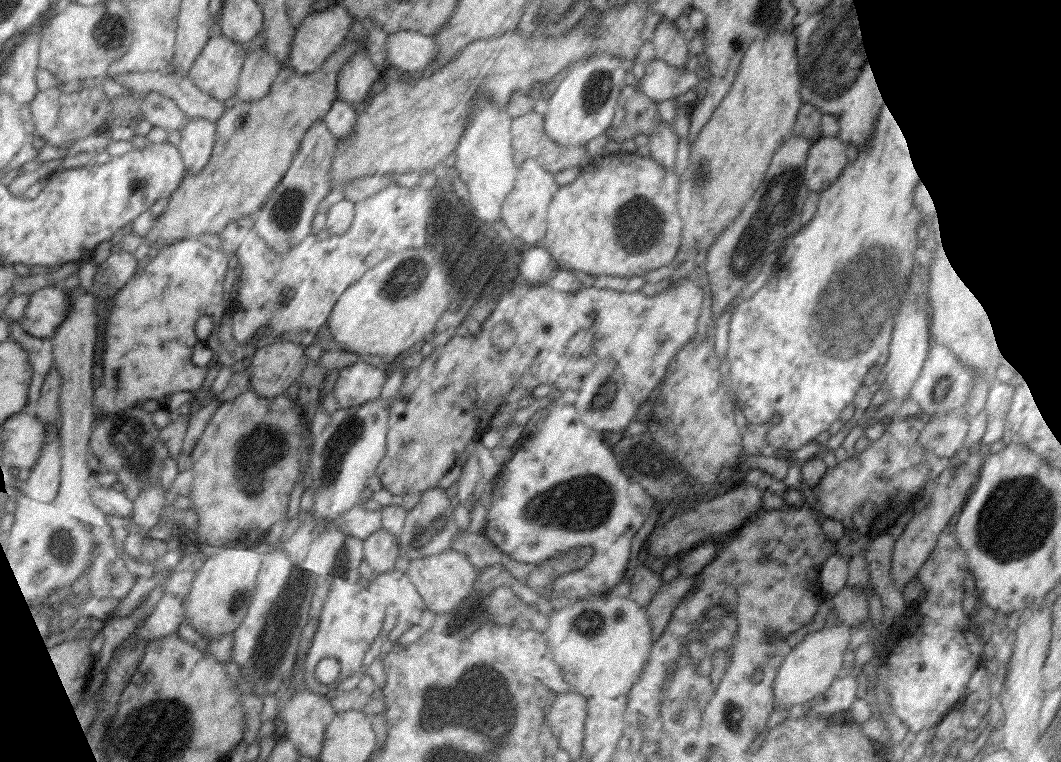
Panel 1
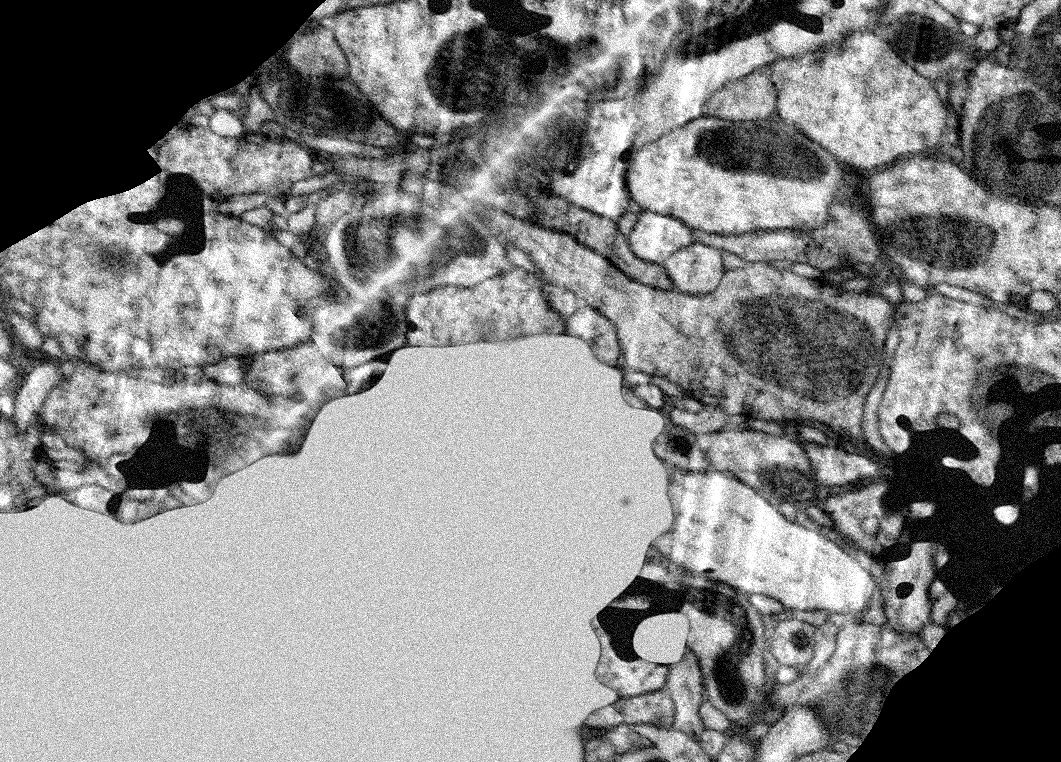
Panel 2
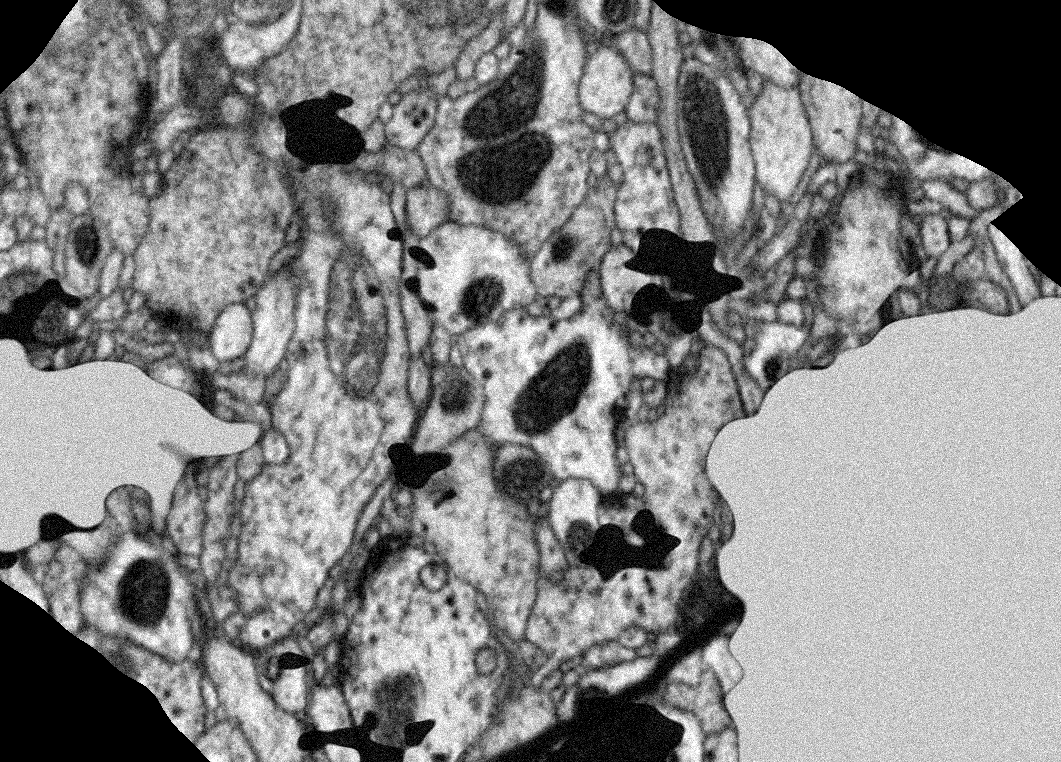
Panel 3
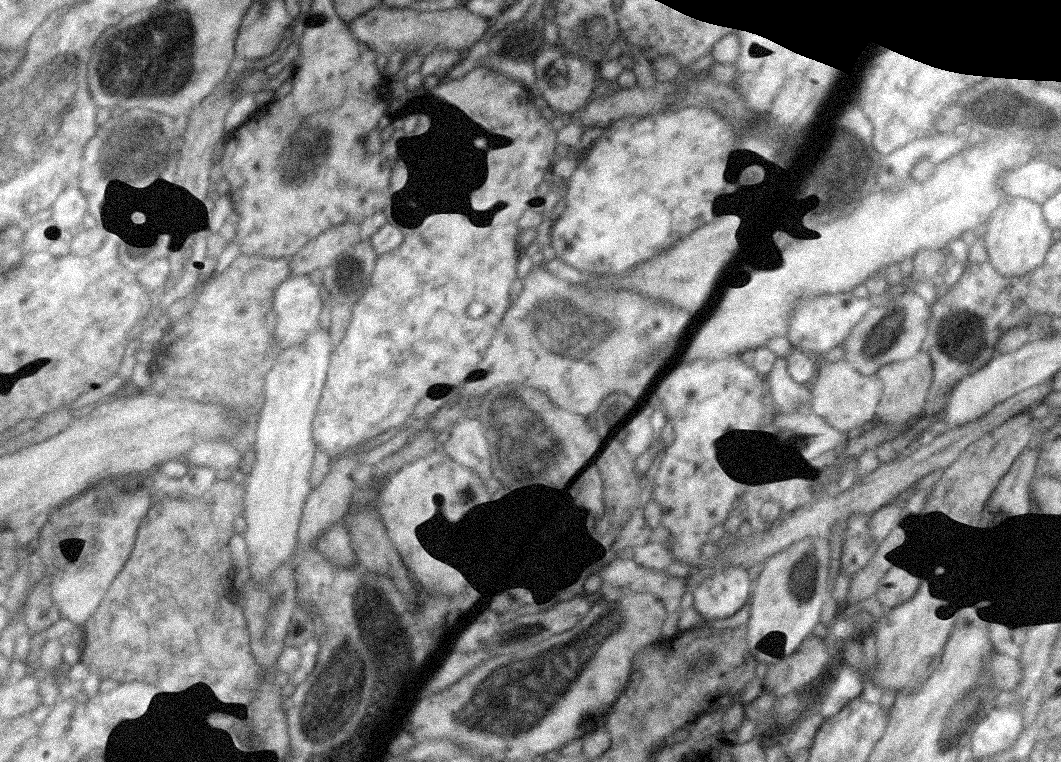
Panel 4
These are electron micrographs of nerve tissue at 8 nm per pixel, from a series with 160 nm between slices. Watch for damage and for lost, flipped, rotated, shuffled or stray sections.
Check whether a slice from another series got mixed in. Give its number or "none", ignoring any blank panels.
2

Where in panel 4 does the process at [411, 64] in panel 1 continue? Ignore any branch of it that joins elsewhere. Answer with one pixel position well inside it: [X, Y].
[1054, 497]

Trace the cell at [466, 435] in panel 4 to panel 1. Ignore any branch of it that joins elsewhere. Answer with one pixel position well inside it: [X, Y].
[564, 489]

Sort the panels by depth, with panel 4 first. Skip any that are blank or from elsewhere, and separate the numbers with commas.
4, 3, 1

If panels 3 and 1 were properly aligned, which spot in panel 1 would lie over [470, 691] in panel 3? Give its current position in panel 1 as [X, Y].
[773, 298]

